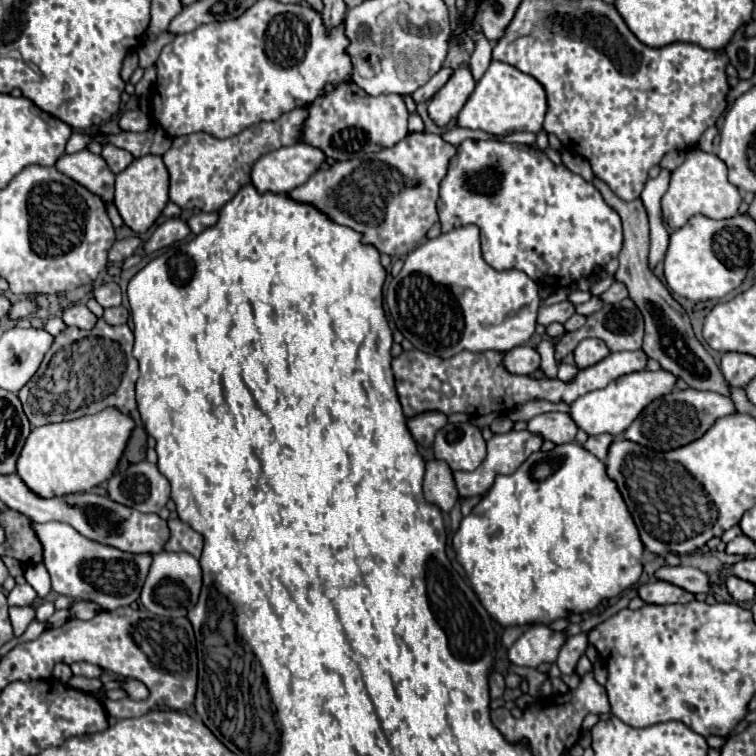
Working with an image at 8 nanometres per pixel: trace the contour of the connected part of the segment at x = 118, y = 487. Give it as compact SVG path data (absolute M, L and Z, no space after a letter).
M144 460L144 462L132 464L124 472L116 472L108 480L108 496L114 502L120 502L120 504L130 506L130 508L136 508L140 512L160 512L160 508L164 508L168 498L170 498L170 482L160 474L160 470L154 464Z

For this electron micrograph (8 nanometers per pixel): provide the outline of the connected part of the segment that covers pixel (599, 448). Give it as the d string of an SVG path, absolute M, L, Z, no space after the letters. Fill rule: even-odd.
M598 434L598 436L590 436L584 444L586 450L590 450L594 456L598 456L600 460L606 460L608 456L608 448L614 442L612 434Z

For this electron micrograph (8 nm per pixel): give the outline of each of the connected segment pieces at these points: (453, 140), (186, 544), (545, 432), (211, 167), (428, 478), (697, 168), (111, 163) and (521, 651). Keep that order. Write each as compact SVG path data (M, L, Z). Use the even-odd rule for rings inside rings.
M456 128L452 132L444 132L442 138L454 146L460 146L466 138L480 138L480 140L488 140L492 138L492 134L484 132L484 130L468 130L468 128Z
M168 520L168 526L170 526L172 536L166 542L166 552L188 552L188 554L200 558L202 536L182 520Z
M546 412L546 414L534 416L528 422L528 430L534 434L542 434L544 440L550 440L554 444L564 444L574 440L578 426L572 420L572 416L564 412Z
M294 108L274 122L258 122L242 130L240 134L224 140L214 138L206 132L174 138L172 148L168 148L168 152L164 152L162 156L170 172L170 200L182 210L198 208L202 212L218 212L244 184L250 182L252 164L260 156L300 142L296 140L296 136L300 136L300 124L304 124L304 116L308 116L308 108Z
M432 460L426 464L426 476L424 476L424 496L430 504L438 506L442 512L450 512L452 506L458 500L456 484L452 470L446 462Z
M690 150L682 166L672 172L670 188L662 198L662 216L668 228L682 228L694 214L704 214L708 218L732 218L738 214L740 194L734 184L728 182L726 164L712 152Z
M120 150L120 152L101 152L101 156L106 160L108 168L114 174L120 174L134 160L134 156L130 152L124 152L124 150Z
M544 624L528 628L508 650L508 658L516 666L536 668L542 662L554 662L562 644L566 642L564 632L554 632Z

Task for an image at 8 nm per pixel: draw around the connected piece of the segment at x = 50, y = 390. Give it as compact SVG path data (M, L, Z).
M102 318L90 332L66 328L54 338L54 350L44 356L38 372L20 390L20 402L32 426L50 422L74 420L86 414L96 414L108 406L124 414L136 410L134 384L140 376L138 362L132 356L134 334L124 326L110 326Z

